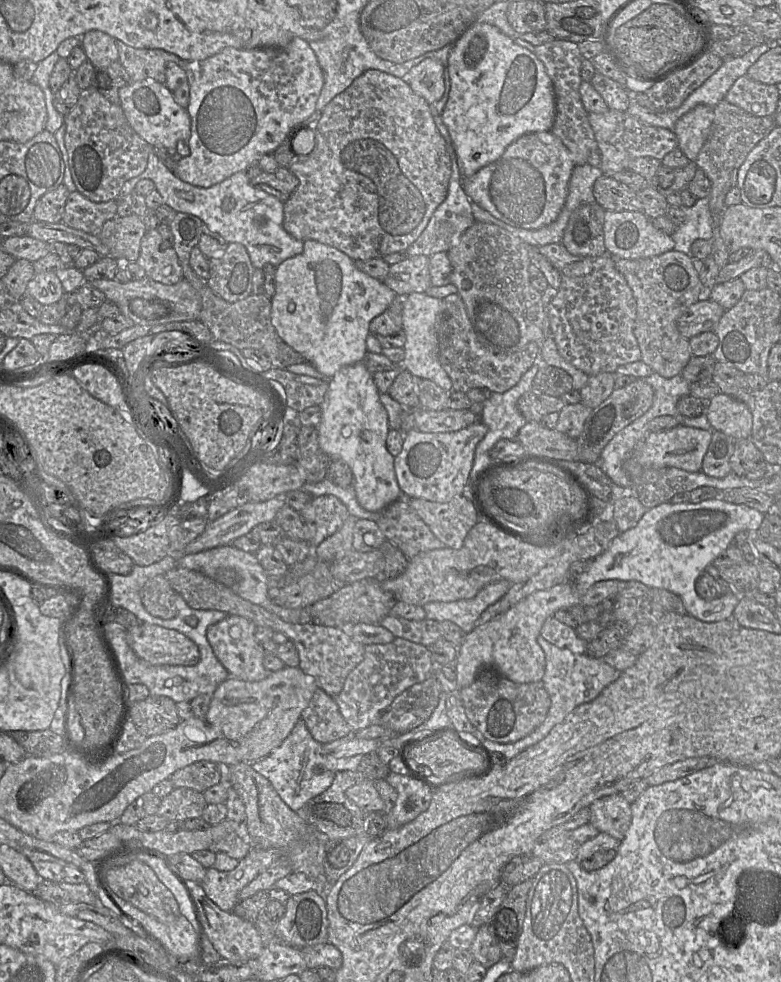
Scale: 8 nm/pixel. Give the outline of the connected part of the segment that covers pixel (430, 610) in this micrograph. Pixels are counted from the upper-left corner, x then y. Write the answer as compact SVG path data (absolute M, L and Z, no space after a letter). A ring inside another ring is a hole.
M499 580L487 584L469 599L428 602L423 606L425 616L438 622L451 621L466 634L475 627L482 612L502 598L511 585L507 580Z

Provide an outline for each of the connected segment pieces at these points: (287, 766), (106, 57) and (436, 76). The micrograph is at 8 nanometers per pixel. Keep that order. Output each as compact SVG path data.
M300 718L290 734L267 756L252 763L255 771L266 777L280 798L295 812L301 812L306 803L324 792L332 784L339 771L358 771L363 755L335 758L322 753L322 744L309 732L304 720Z
M90 30L81 37L81 46L94 68L102 68L119 60L115 41L105 32Z
M426 58L413 66L407 73L406 80L411 89L428 104L432 105L443 96L444 65L435 58Z

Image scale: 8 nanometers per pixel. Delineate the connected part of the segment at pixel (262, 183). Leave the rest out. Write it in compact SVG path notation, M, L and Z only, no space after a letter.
M278 167L274 172L262 171L251 179L251 185L285 202L298 186L297 177L286 167Z

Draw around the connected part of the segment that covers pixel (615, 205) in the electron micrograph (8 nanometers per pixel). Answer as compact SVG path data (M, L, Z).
M602 175L593 185L595 201L606 211L641 212L642 203L638 192L610 176Z

